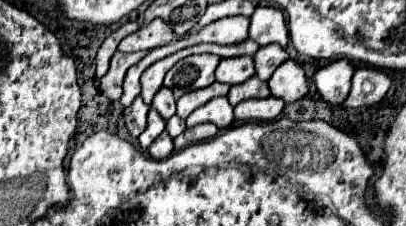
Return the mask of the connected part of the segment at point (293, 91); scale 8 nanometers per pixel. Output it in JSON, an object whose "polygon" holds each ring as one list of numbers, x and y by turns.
{"polygon":[[285,60,271,76,271,80,267,82,269,90,275,98,281,98,283,102,297,102,299,98,303,98,309,92,309,84,305,78,305,72,301,68,301,64,297,64,295,60]]}

